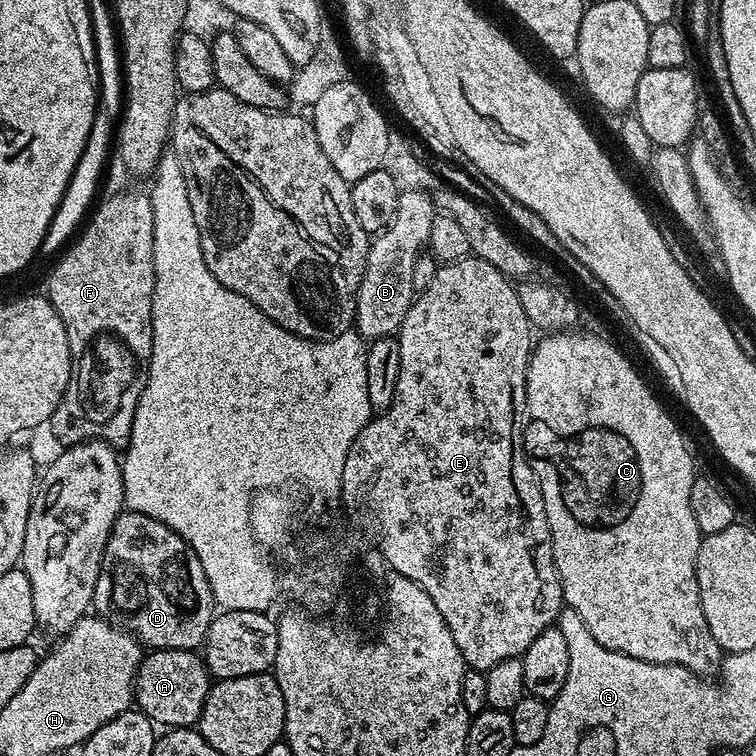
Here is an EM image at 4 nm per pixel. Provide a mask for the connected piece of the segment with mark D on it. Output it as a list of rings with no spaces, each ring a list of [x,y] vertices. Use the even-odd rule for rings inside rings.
[[[127,510],[116,517],[116,525],[112,528],[108,545],[104,547],[104,561],[100,563],[100,577],[94,590],[94,608],[103,619],[114,621],[116,627],[132,633],[141,645],[152,650],[199,649],[212,617],[218,612],[210,582],[206,582],[206,570],[202,570],[202,562],[191,546],[177,532],[170,530],[170,526],[146,514]]]

